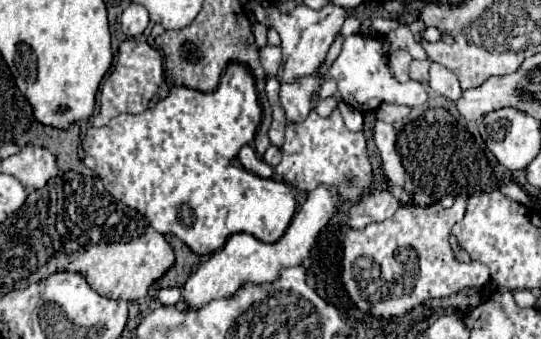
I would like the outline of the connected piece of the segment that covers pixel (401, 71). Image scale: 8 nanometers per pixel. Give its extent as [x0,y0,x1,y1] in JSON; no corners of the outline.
[390,49,412,81]

